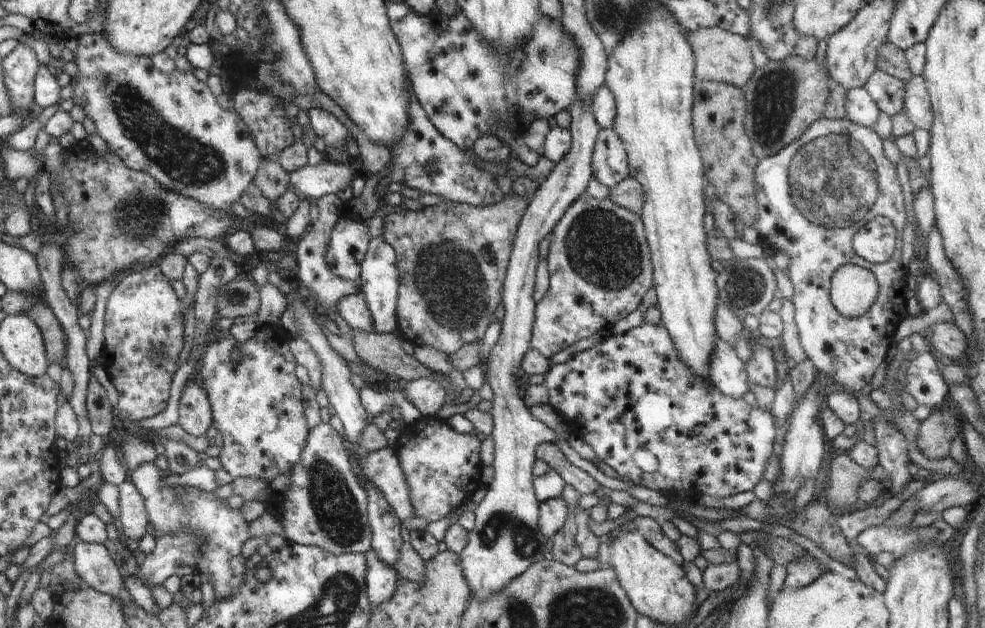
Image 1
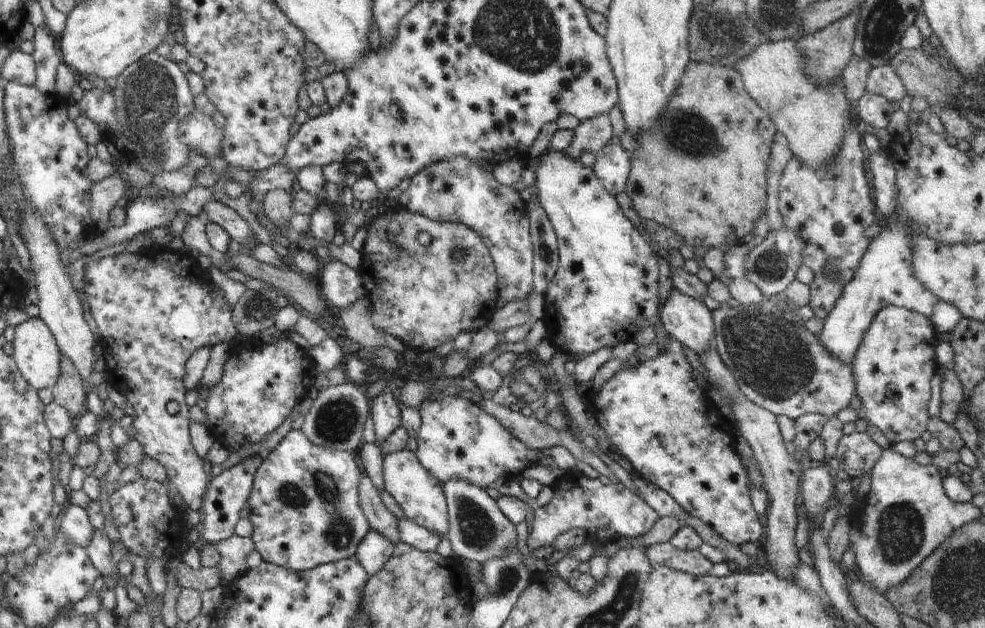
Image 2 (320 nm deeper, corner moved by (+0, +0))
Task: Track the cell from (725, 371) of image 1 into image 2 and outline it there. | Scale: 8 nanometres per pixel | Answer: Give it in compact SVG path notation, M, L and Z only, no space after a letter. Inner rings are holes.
M674 287L659 312L666 332L698 355L714 346L711 310L698 299Z

